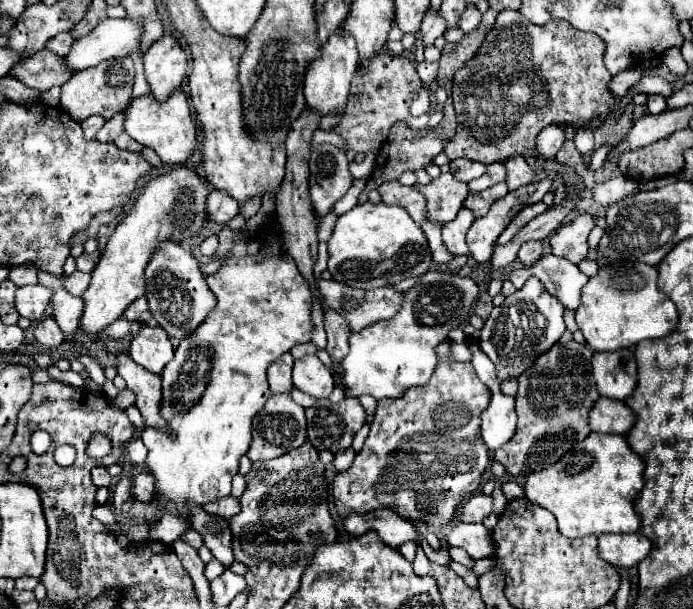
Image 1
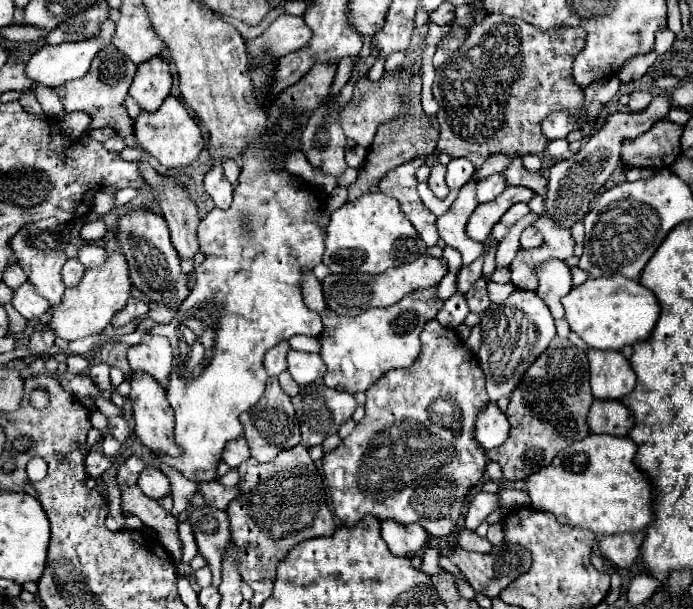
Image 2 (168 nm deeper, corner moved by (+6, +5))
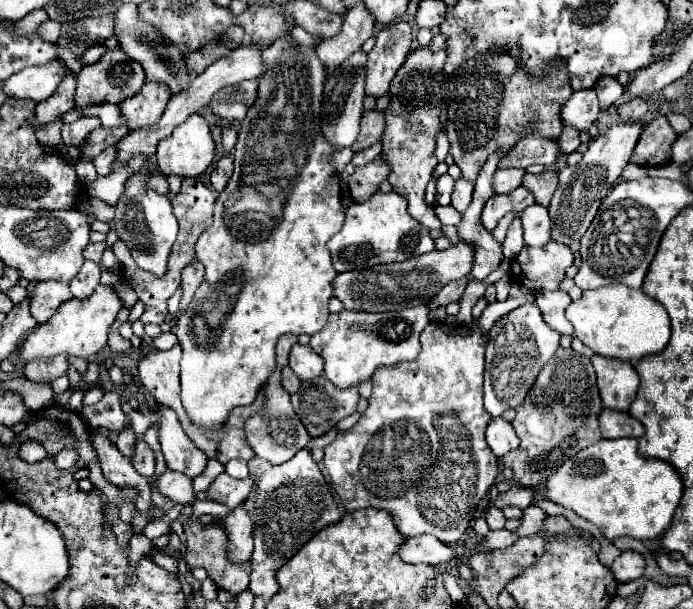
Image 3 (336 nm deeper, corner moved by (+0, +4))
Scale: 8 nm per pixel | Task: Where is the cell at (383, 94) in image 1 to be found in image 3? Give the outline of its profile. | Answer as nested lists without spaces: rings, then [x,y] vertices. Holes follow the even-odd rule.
[[[370,111],[362,117],[362,125],[360,125],[360,135],[352,145],[352,151],[360,151],[366,149],[370,145],[374,145],[384,133],[384,113],[382,111]]]

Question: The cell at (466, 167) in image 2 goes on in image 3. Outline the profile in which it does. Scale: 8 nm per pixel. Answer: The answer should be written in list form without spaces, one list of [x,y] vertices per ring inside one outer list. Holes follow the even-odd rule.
[[[462,177],[456,181],[456,187],[454,187],[454,193],[452,193],[452,207],[458,211],[458,213],[464,213],[472,201],[472,185],[468,181],[464,181]]]

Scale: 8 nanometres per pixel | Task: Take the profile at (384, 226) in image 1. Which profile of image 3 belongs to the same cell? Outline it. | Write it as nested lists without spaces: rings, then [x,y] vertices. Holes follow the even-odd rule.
[[[376,191],[368,201],[352,203],[348,207],[344,227],[328,241],[328,249],[332,253],[334,269],[342,273],[342,271],[366,269],[380,263],[394,263],[418,257],[422,253],[432,251],[434,241],[428,229],[410,217],[410,213],[406,211],[404,197],[400,197],[394,191],[390,193]]]

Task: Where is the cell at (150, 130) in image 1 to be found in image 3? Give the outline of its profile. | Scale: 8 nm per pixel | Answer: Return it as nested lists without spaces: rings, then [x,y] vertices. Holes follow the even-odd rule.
[[[192,115],[188,117],[182,125],[174,129],[174,133],[168,139],[162,139],[158,143],[156,151],[156,161],[158,169],[162,175],[178,175],[178,177],[200,177],[214,161],[216,147],[214,139],[210,135],[210,127],[202,115]]]

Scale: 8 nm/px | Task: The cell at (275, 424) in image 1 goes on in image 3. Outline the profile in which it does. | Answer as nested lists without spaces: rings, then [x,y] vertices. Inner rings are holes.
[[[278,367],[274,369],[274,373],[270,375],[270,379],[266,383],[266,407],[258,415],[254,415],[246,421],[246,437],[258,457],[262,457],[270,463],[276,463],[276,465],[292,459],[294,453],[304,449],[306,443],[310,441],[310,435],[306,433],[304,425],[300,423],[300,419],[296,417],[296,413],[290,405],[290,395],[282,389],[281,369]]]

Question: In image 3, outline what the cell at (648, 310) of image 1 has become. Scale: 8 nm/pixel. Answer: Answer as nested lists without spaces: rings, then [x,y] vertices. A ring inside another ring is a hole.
[[[622,283],[584,291],[578,301],[568,305],[566,319],[574,325],[574,337],[578,337],[596,355],[610,359],[642,359],[646,355],[660,353],[670,339],[670,319],[666,309],[644,295],[642,289],[628,289]]]

